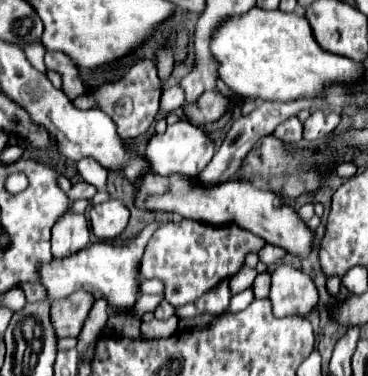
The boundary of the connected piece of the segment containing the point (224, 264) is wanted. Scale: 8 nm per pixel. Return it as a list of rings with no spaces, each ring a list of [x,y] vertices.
[[[200,221],[164,223],[156,229],[146,245],[140,275],[144,279],[160,279],[164,283],[164,299],[174,305],[186,305],[200,299],[220,281],[234,277],[248,253],[258,253],[266,245],[264,239],[240,229],[238,225],[204,225]]]

